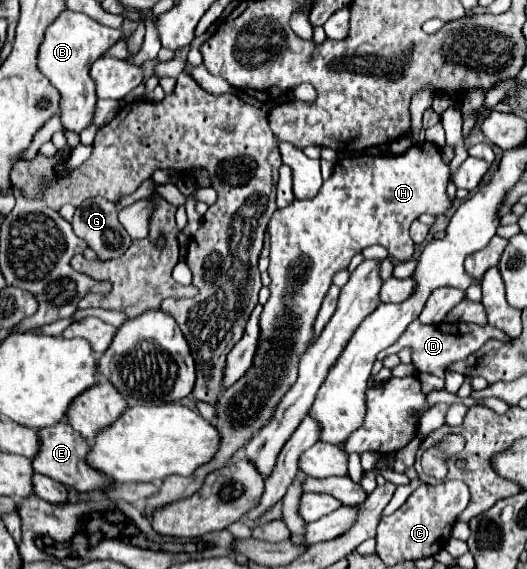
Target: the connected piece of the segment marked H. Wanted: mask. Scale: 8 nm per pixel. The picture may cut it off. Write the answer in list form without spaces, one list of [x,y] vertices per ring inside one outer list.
[[[428,141],[416,143],[404,155],[396,155],[396,157],[372,157],[366,153],[344,157],[336,161],[334,173],[330,175],[330,179],[324,181],[320,193],[314,199],[304,199],[304,201],[296,199],[292,205],[278,209],[272,215],[272,221],[268,223],[268,233],[270,233],[268,275],[272,279],[270,299],[264,305],[264,311],[260,315],[260,339],[258,339],[258,349],[256,349],[252,367],[246,371],[246,375],[240,381],[236,381],[236,385],[224,389],[218,397],[216,429],[220,433],[220,447],[212,457],[212,461],[196,469],[196,473],[192,473],[190,477],[182,477],[182,475],[166,477],[160,487],[160,493],[150,497],[146,503],[146,511],[144,511],[146,517],[152,515],[152,509],[158,509],[168,501],[178,501],[180,497],[190,497],[192,493],[196,493],[210,471],[230,465],[232,457],[252,439],[252,435],[272,419],[280,399],[288,393],[288,389],[294,385],[298,377],[300,357],[314,343],[312,327],[320,311],[320,305],[324,301],[324,295],[332,285],[332,277],[338,271],[346,269],[350,265],[350,259],[368,245],[382,245],[388,249],[392,259],[408,261],[414,253],[414,243],[408,235],[412,221],[418,219],[422,213],[432,213],[432,215],[446,213],[446,209],[452,205],[452,199],[448,199],[446,195],[448,173],[450,173],[450,165],[444,161],[440,147]]]

